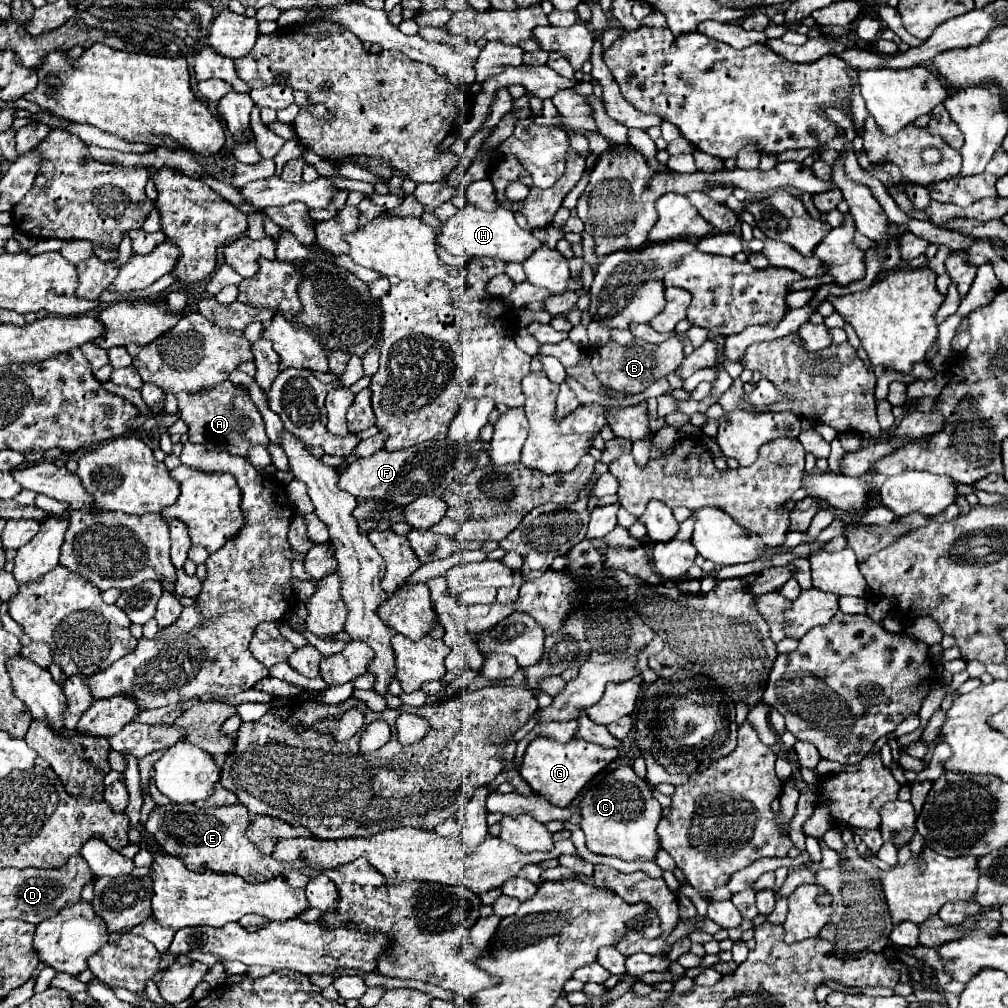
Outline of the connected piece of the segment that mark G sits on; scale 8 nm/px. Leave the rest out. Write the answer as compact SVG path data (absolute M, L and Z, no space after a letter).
M537 737L527 747L519 773L535 793L543 795L557 807L567 807L573 803L579 791L617 757L619 757L617 749L603 749L583 739L573 739L571 743L563 745L547 737Z

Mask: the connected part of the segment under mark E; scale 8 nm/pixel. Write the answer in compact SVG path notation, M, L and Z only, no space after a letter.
M169 803L157 805L145 823L151 837L171 855L183 859L185 867L193 871L213 871L227 875L241 875L253 883L273 879L281 875L283 863L275 861L271 855L261 855L257 847L245 837L251 817L243 805L227 805L219 809L199 809L191 803Z

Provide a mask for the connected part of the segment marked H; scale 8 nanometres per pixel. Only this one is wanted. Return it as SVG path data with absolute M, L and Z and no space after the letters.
M467 203L459 213L455 213L451 219L447 219L443 223L441 233L437 235L437 241L441 247L445 247L449 253L453 255L469 255L469 257L499 257L503 261L515 261L521 263L525 261L529 255L533 255L533 251L537 251L537 247L541 247L543 243L529 231L523 231L513 213L499 207L493 213L487 213L483 209L473 207L471 203Z

